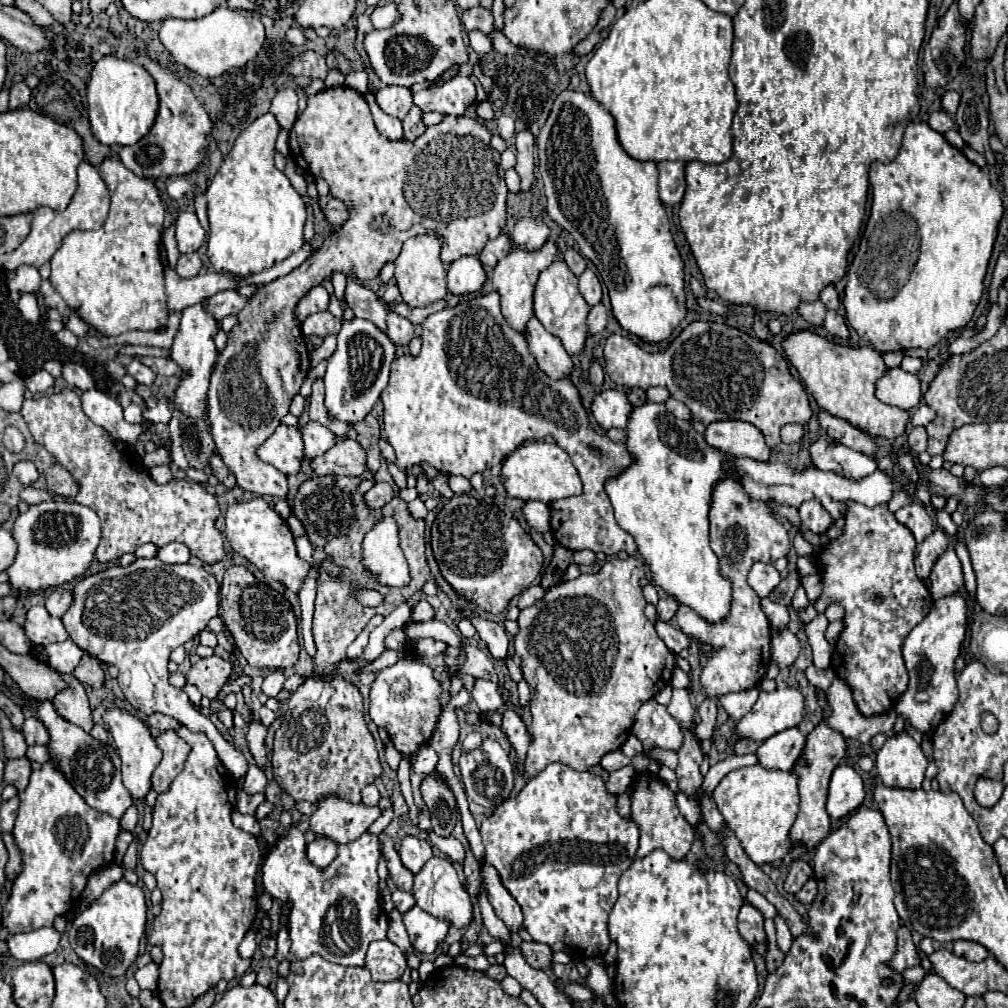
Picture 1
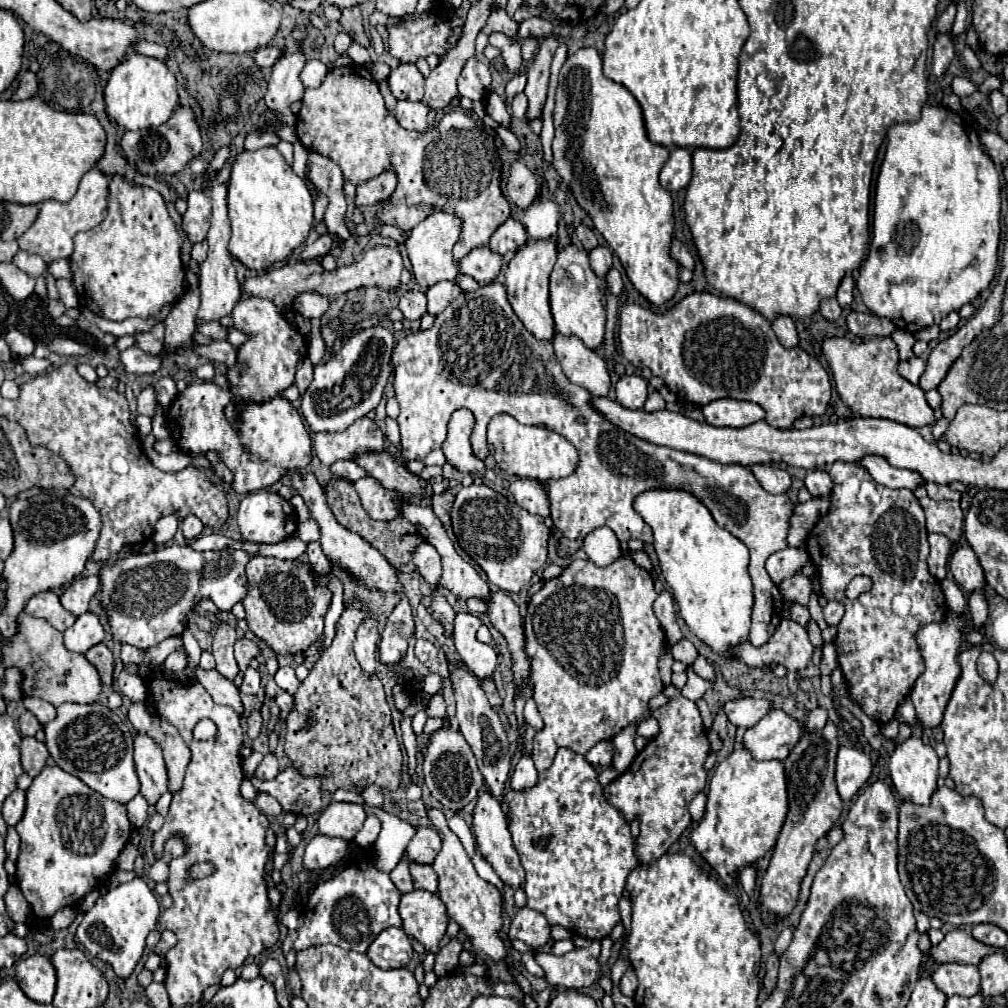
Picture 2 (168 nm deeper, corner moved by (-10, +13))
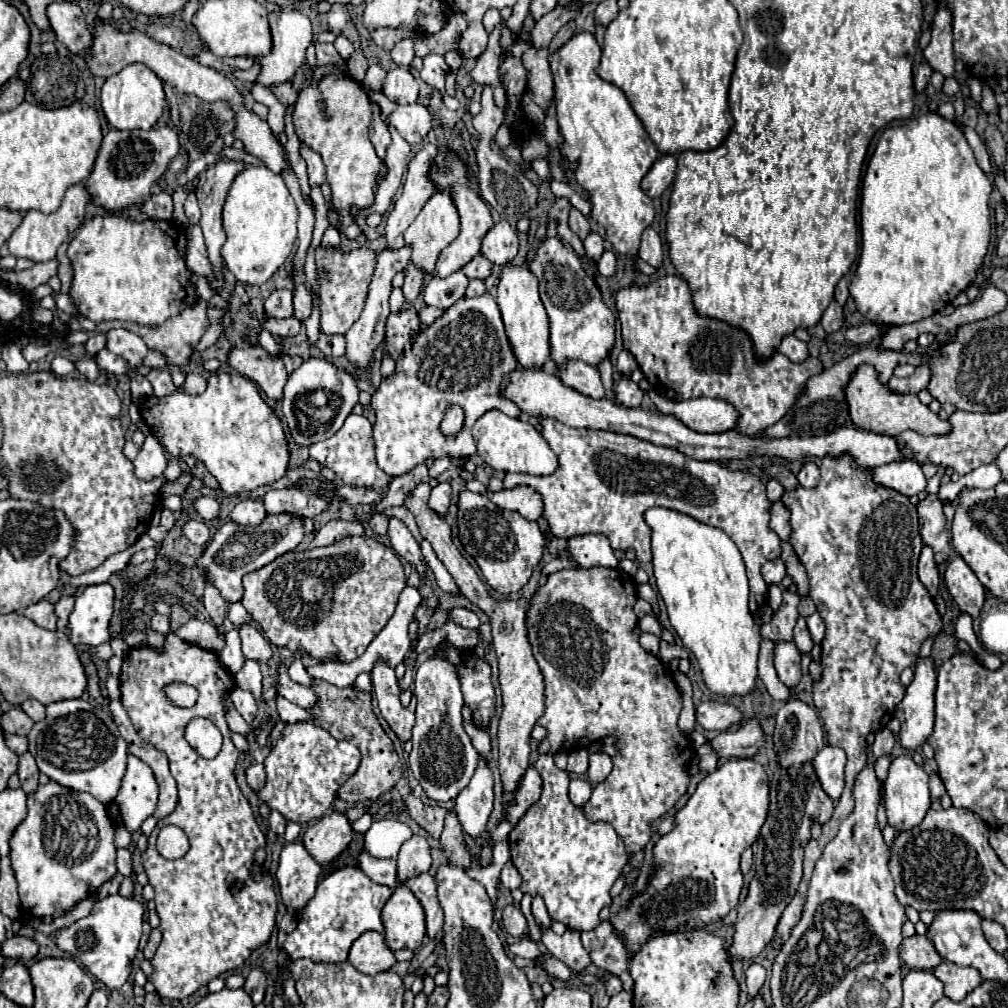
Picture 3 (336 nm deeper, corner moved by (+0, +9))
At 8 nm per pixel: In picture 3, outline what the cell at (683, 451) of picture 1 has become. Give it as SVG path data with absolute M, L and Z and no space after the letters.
M651 507L643 513L643 519L653 531L651 537L653 573L657 579L659 595L667 605L673 629L681 637L683 645L691 649L691 653L697 657L705 685L719 695L747 695L755 687L757 679L757 653L761 635L759 625L755 625L747 607L749 585L743 557L737 545L723 531L707 527L705 523L699 523L697 519L673 509Z

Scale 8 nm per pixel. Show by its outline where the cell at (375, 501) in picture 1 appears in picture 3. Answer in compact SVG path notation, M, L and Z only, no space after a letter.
M375 513L369 519L369 527L377 533L377 535L387 535L387 527L389 527L389 519L383 513Z

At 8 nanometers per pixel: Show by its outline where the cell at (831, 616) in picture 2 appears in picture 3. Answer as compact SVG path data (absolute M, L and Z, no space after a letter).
M813 613L807 617L807 627L811 631L811 637L815 643L821 643L823 637L825 637L825 623L823 623L823 617L819 613Z

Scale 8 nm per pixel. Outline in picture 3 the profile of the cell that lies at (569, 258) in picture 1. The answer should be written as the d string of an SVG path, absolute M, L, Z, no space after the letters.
M571 209L569 213L569 229L583 241L591 231L589 231L589 221L577 211L577 209Z

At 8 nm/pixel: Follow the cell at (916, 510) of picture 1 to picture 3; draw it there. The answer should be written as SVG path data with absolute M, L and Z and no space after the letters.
M927 495L923 501L919 501L917 513L923 543L933 547L937 563L945 563L947 559L951 559L953 549L947 519L943 515L943 503L937 499L937 495Z

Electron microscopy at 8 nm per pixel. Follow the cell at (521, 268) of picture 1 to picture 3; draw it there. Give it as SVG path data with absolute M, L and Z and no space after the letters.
M507 263L501 273L501 281L497 287L497 305L503 315L503 323L507 327L507 337L515 347L515 357L519 359L521 367L543 367L549 357L549 319L545 307L539 299L537 291L537 277L531 273L527 265L511 265Z

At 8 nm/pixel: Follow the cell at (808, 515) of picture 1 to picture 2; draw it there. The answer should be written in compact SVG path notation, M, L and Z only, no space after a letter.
M815 469L815 471L811 471L811 473L805 477L805 487L807 487L809 493L815 495L815 497L827 497L827 495L831 493L831 489L833 489L833 481L831 481L829 473Z

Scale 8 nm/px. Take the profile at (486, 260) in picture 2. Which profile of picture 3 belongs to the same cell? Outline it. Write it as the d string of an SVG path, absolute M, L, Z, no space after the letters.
M475 255L467 265L461 267L461 271L467 279L487 279L491 275L491 267L493 263L487 261L483 255Z

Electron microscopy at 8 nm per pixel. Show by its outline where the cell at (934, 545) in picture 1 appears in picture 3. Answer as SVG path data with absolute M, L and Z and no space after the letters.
M929 545L923 547L921 557L919 557L919 579L921 583L927 587L927 591L935 597L939 591L939 571L937 571L937 563L933 559L933 549Z

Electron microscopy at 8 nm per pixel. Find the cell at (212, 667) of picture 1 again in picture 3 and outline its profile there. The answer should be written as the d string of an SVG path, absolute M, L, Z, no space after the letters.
M241 625L239 637L241 637L241 649L245 659L267 661L271 657L271 643L253 625Z

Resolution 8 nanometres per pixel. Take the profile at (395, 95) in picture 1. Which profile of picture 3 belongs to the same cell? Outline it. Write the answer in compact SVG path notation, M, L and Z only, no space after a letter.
M395 67L387 73L383 93L395 103L415 103L419 85L407 67Z

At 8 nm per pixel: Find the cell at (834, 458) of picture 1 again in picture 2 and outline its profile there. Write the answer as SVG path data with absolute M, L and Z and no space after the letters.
M867 455L859 461L869 473L871 477L879 483L885 485L889 489L899 489L899 487L907 487L907 489L915 489L919 485L925 485L925 479L921 479L921 475L917 475L917 471L905 471L899 467L893 467L887 463L887 459L883 457L873 457Z

